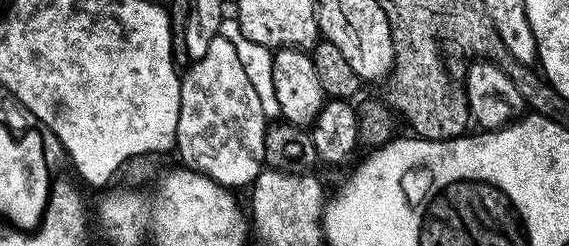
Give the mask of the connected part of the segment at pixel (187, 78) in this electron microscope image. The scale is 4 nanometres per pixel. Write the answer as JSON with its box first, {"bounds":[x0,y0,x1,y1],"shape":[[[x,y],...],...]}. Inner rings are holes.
{"bounds":[175,38,266,188],"shape":[[[215,38],[206,51],[206,56],[195,59],[188,71],[183,71],[180,79],[180,111],[178,112],[178,132],[175,149],[180,150],[180,158],[185,167],[196,170],[212,178],[220,186],[237,188],[251,187],[264,165],[264,132],[266,119],[262,112],[262,100],[254,92],[254,84],[246,76],[246,68],[238,60],[234,44],[225,38]]]}

